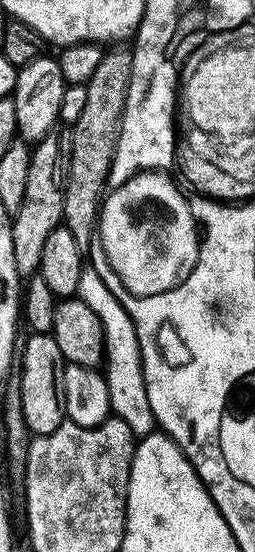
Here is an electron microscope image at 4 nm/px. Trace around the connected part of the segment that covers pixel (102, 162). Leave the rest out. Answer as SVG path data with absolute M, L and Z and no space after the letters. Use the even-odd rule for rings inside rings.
M124 48L109 49L94 71L94 76L90 76L86 83L86 105L82 108L82 116L78 116L78 120L70 126L72 146L70 142L70 153L67 155L68 180L64 183L63 225L68 227L81 248L88 248L94 242L94 231L106 194L104 181L108 178L108 170L113 169L112 156L116 152L120 116L124 113L124 100L132 75L132 50L120 49Z

